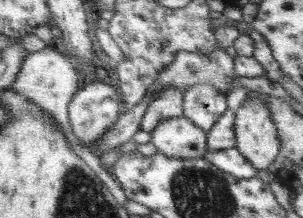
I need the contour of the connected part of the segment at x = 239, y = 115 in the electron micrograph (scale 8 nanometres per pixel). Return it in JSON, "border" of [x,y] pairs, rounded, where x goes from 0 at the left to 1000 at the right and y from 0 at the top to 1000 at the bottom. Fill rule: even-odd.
{"border":[[[812,445],[769,514],[772,679],[848,789],[878,780],[921,702],[921,647],[868,454]]]}

